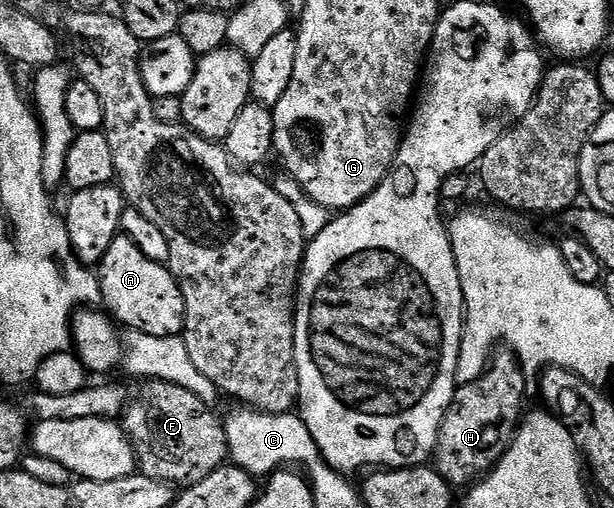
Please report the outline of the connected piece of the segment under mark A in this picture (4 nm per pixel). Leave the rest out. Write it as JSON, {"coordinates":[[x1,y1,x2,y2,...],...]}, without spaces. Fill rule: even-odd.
{"coordinates":[[119,235,112,239,112,247,108,247,107,253,100,264,96,266,96,276,98,286,102,292,101,304,108,310,109,316,113,318,119,326,127,330,152,335,153,337,177,337,186,328,186,304,184,295,176,283,176,279,170,274,166,265,156,263,132,243,125,235]]}

